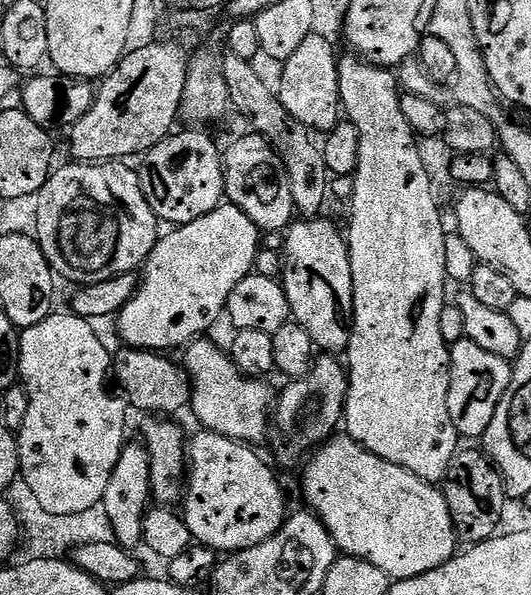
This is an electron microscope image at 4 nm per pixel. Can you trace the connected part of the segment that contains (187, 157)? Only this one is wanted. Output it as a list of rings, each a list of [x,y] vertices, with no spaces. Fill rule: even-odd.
[[[189,129],[170,133],[159,145],[145,152],[140,160],[141,188],[162,224],[190,223],[216,207],[225,199],[225,165],[222,152],[204,135],[204,130]]]

